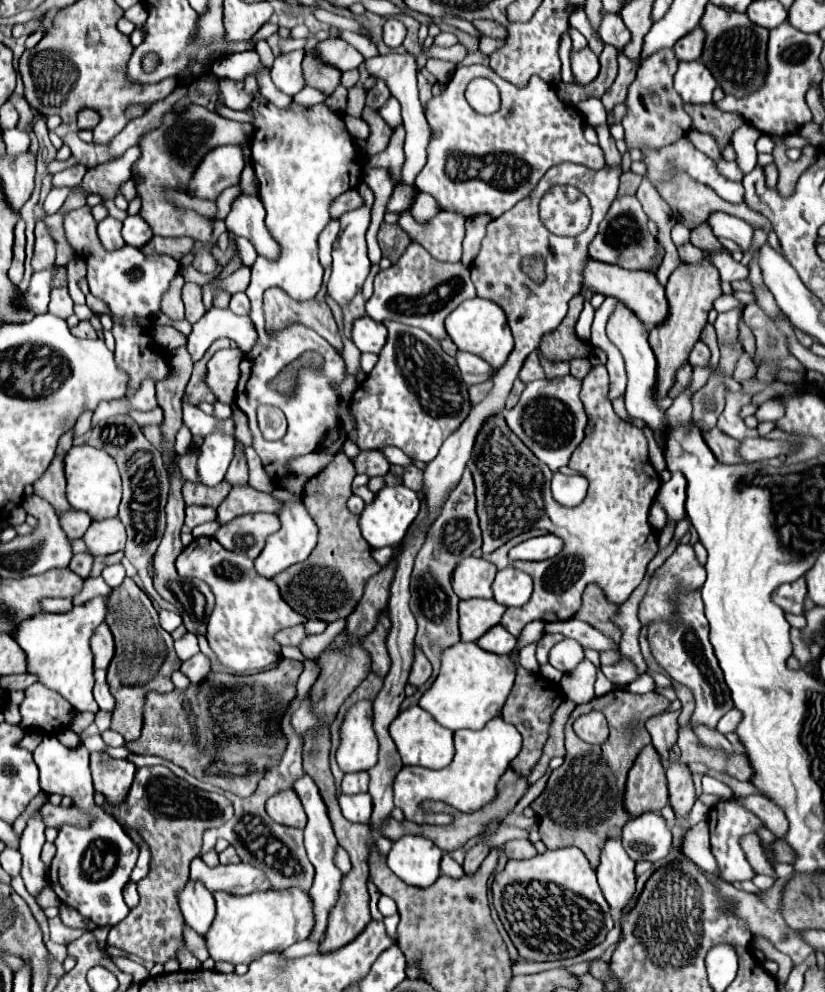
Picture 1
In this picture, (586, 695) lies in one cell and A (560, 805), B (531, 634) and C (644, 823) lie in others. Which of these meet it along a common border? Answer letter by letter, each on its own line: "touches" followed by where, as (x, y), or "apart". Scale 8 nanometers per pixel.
A: touches (585, 702)
B: apart
C: apart

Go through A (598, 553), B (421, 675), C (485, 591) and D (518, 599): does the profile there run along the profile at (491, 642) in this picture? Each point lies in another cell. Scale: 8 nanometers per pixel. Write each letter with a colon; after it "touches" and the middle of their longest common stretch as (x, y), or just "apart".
A: touches (507, 630)
B: apart
C: apart
D: apart

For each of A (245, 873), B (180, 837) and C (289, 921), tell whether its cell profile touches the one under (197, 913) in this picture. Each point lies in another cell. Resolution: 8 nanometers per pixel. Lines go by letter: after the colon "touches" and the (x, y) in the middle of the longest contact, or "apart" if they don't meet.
A: touches (202, 884)
B: touches (178, 903)
C: touches (215, 913)

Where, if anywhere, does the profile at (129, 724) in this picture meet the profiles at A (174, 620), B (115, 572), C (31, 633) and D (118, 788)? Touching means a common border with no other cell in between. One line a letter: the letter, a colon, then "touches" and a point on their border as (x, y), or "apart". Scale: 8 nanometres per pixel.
A: touches (160, 625)
B: touches (119, 584)
C: touches (107, 609)
D: apart

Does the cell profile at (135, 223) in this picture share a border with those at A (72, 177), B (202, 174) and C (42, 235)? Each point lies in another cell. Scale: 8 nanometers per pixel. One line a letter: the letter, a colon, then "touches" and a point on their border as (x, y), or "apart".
A: apart
B: apart
C: apart

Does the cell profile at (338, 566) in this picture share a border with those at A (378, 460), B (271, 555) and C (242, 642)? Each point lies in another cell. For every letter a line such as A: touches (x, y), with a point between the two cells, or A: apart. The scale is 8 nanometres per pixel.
A: touches (354, 467)
B: touches (316, 539)
C: touches (287, 602)

